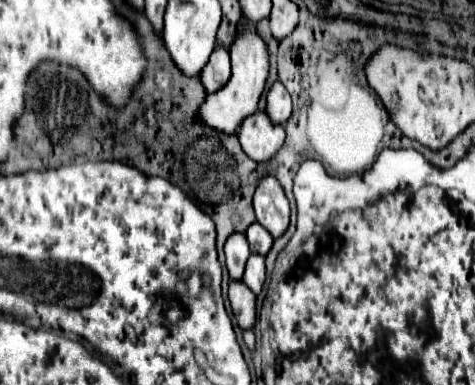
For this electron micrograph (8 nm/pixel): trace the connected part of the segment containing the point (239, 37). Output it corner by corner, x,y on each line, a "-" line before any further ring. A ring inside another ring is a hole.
245,16
239,20
239,28
237,28
235,40
231,44
231,70
233,70
233,74
231,74
229,82
221,90
209,94
205,104
199,110
201,120
205,124
209,124
209,126
213,126
217,130
223,130
227,134
235,132
239,122
257,110
257,102
259,102
259,96
261,96
261,92
265,88
267,74
269,74
267,44
255,32
255,24
251,20
247,20

